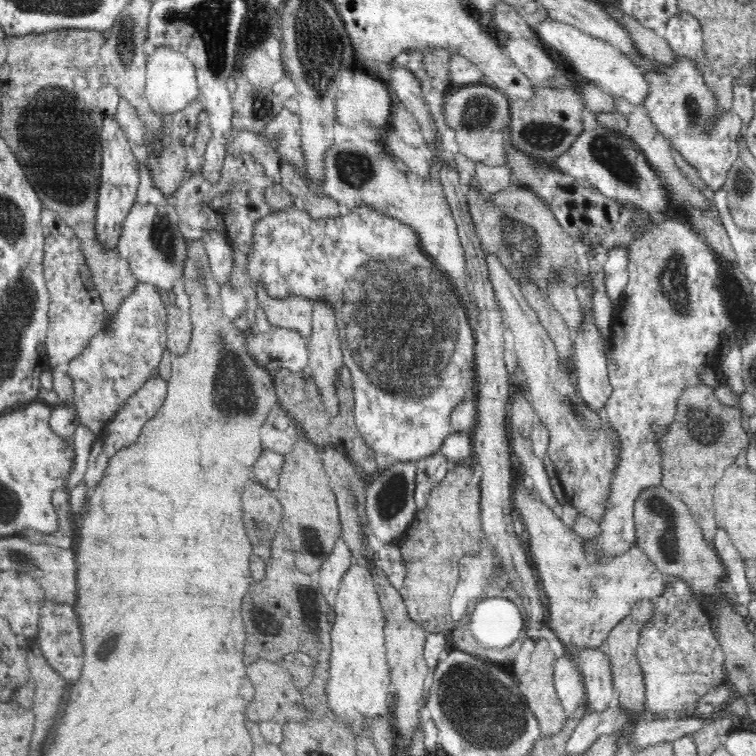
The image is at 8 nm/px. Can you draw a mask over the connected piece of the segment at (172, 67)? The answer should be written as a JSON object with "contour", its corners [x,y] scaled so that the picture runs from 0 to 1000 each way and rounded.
{"contour":[[[228,62],[204,63],[201,74],[194,77],[192,87],[192,130],[198,135],[202,148],[209,148],[212,155],[221,159],[257,135],[265,124],[259,106],[258,87],[253,79],[243,75],[235,65]]]}

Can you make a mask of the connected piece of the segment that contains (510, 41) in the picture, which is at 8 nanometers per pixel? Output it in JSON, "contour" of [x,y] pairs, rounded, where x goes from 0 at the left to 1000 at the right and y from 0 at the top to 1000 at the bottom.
{"contour":[[[672,49],[664,65],[706,111],[724,111],[738,98],[721,61],[688,49]]]}

